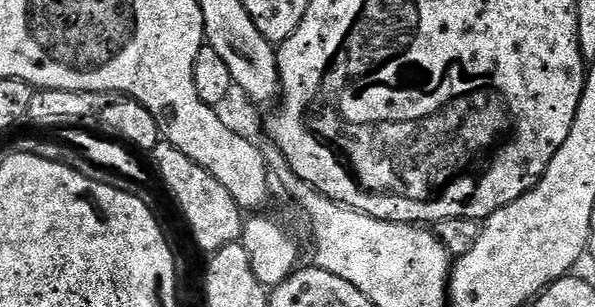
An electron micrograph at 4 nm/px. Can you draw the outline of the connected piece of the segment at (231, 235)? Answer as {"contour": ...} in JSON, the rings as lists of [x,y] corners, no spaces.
{"contour":[[[167,142],[157,144],[151,149],[150,156],[156,163],[156,168],[160,171],[169,194],[176,199],[176,204],[180,207],[180,212],[184,215],[184,220],[188,223],[197,246],[204,251],[204,254],[222,250],[222,246],[237,243],[245,235],[245,213],[238,206],[238,202],[234,202],[230,190],[226,190],[226,186],[222,186],[222,182],[218,182],[214,174],[202,170],[198,162],[186,158],[182,150]]]}

